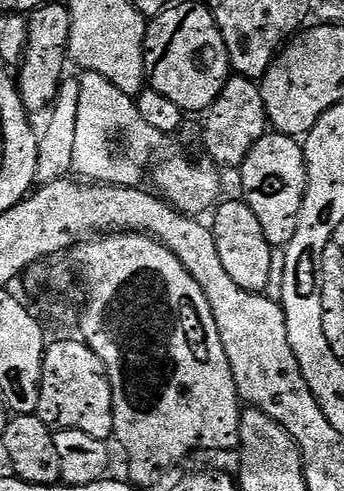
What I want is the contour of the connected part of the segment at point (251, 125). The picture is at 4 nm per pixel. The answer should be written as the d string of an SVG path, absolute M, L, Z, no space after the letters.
M230 75L223 90L215 102L204 113L205 148L209 151L208 159L222 169L236 169L251 154L251 146L259 142L267 132L265 103L261 97L258 81L249 80L246 76Z

